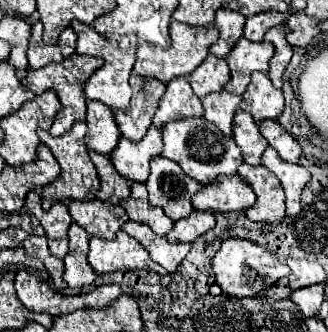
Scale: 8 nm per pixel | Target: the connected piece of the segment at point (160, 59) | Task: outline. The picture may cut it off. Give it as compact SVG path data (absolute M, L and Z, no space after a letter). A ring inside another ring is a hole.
M178 21L170 23L170 37L172 37L172 45L164 51L158 45L152 43L142 43L136 49L136 63L134 63L134 73L142 75L142 77L156 77L164 83L168 83L174 77L180 75L190 75L208 55L208 47L218 39L218 29L214 25L210 27L190 27ZM142 59L142 63L138 63Z

